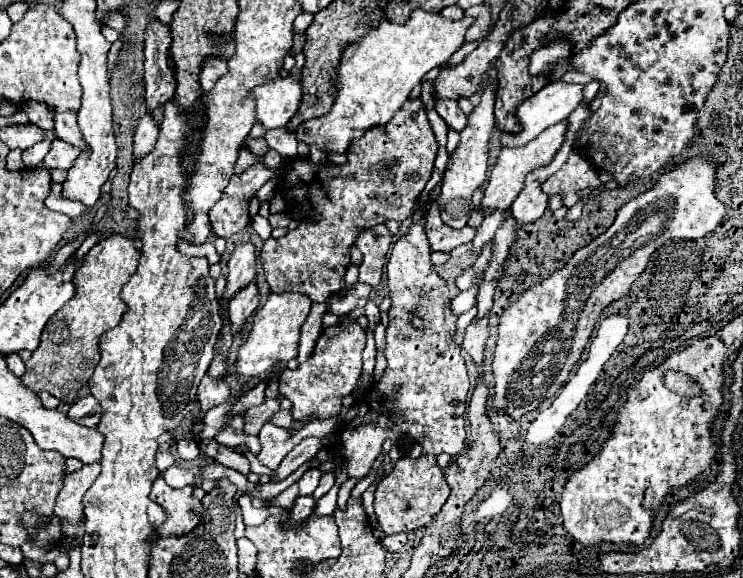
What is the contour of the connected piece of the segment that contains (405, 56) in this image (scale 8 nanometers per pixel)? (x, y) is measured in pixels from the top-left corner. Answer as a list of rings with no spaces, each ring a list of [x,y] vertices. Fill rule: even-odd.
[[[413,10],[405,24],[381,18],[373,30],[345,48],[337,68],[337,98],[331,112],[299,124],[297,140],[307,146],[317,144],[321,150],[327,148],[329,152],[345,154],[351,140],[361,138],[373,126],[387,124],[429,70],[449,62],[463,46],[465,32],[471,24],[473,18],[469,16],[449,20],[425,10]]]

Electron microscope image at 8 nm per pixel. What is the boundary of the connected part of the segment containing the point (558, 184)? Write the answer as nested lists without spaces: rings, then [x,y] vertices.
[[[573,150],[569,160],[563,164],[559,172],[555,172],[547,182],[543,182],[543,192],[547,196],[557,196],[559,192],[563,195],[563,203],[567,208],[571,208],[579,200],[577,192],[585,188],[597,188],[599,178],[591,162]]]

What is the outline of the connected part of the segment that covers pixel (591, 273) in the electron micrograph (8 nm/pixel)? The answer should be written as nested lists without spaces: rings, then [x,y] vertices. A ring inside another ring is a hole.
[[[693,156],[671,172],[665,172],[649,192],[635,196],[617,212],[613,226],[605,234],[595,238],[585,248],[577,250],[567,266],[543,280],[539,286],[525,290],[519,300],[503,312],[499,322],[495,358],[491,364],[495,378],[493,408],[499,414],[507,414],[511,420],[519,420],[521,416],[537,410],[543,400],[555,396],[555,392],[567,382],[573,366],[579,362],[603,310],[629,294],[631,284],[645,272],[649,258],[657,248],[673,238],[703,238],[721,224],[725,206],[715,198],[715,174],[717,162],[713,156]]]

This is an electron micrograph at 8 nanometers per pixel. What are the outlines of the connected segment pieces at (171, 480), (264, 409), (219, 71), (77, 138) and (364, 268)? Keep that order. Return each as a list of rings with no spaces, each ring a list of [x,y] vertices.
[[[177,466],[167,468],[165,474],[163,474],[163,478],[165,478],[165,482],[167,482],[171,488],[185,488],[185,486],[193,484],[193,480],[195,480],[195,476],[193,476],[189,470],[177,468]]]
[[[267,398],[263,404],[253,406],[251,410],[245,412],[245,432],[247,434],[259,434],[259,430],[263,428],[263,424],[277,414],[279,410],[279,400],[275,398]]]
[[[213,56],[207,58],[205,64],[203,64],[203,70],[201,70],[201,74],[199,74],[203,90],[211,90],[211,88],[215,86],[217,78],[225,76],[225,70],[227,70],[225,60],[221,60],[221,58],[213,58]]]
[[[59,112],[59,114],[55,114],[55,134],[57,134],[59,140],[77,146],[81,152],[89,150],[85,146],[83,134],[81,134],[81,130],[77,126],[77,120],[75,120],[73,112]]]
[[[383,224],[373,226],[363,234],[359,234],[355,244],[363,254],[363,264],[359,268],[358,280],[375,288],[383,280],[383,272],[393,246],[393,234]]]

